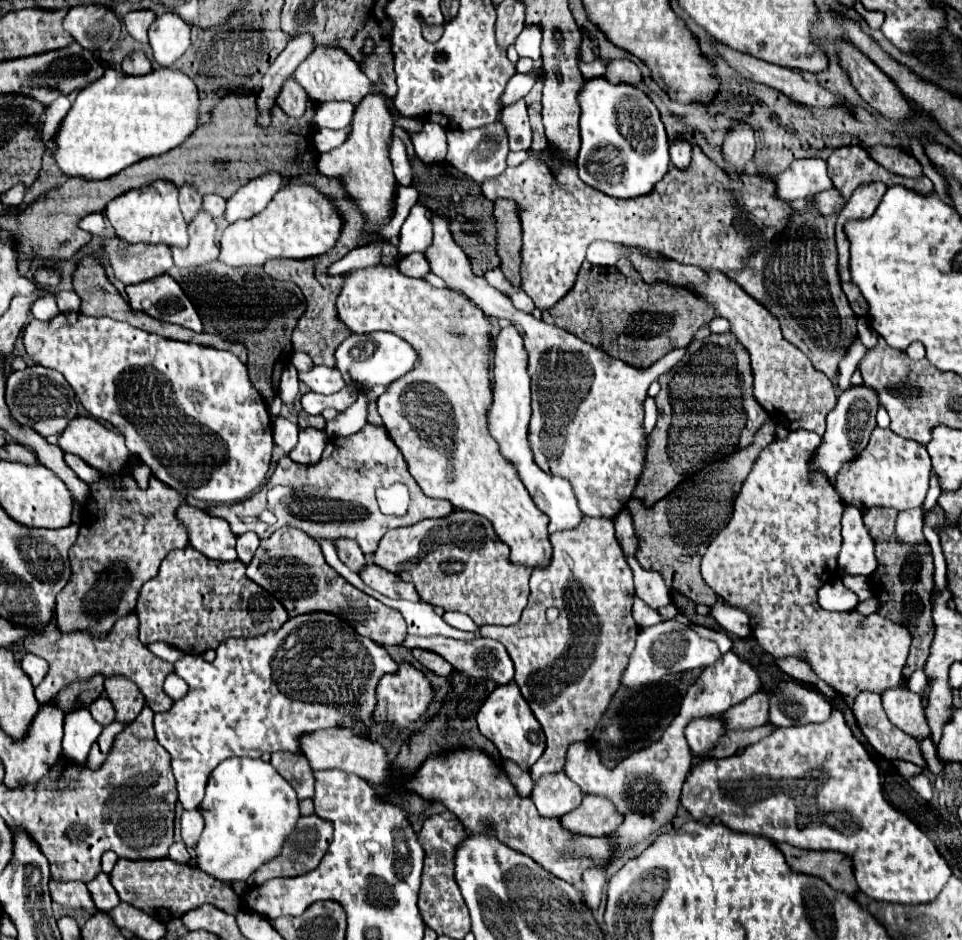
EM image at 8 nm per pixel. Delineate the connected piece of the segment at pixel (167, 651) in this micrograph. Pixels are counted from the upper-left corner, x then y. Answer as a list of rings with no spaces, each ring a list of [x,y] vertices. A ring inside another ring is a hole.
[[[153,642],[148,644],[148,648],[150,648],[150,652],[154,656],[158,656],[158,658],[162,658],[166,662],[176,662],[182,656],[182,652],[178,652],[174,646],[170,646],[170,644],[166,644],[165,642]]]

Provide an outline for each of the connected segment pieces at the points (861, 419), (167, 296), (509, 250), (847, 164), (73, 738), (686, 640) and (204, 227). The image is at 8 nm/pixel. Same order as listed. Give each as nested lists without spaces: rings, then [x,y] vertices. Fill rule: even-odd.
[[[862,386],[862,388],[848,388],[838,396],[836,406],[826,416],[826,432],[822,436],[822,444],[814,452],[814,460],[810,470],[822,472],[830,486],[834,488],[834,480],[842,464],[854,460],[858,452],[862,452],[870,440],[870,434],[876,426],[876,408],[878,408],[878,396],[874,390]]]
[[[168,274],[126,286],[126,294],[130,306],[138,312],[144,312],[162,322],[172,322],[194,332],[202,332],[202,320],[198,312],[182,292],[178,282]]]
[[[496,200],[494,216],[498,228],[498,254],[502,258],[500,270],[514,286],[520,286],[522,228],[518,218],[518,206],[512,200]]]
[[[844,146],[830,154],[828,158],[828,172],[834,188],[840,192],[844,200],[852,196],[852,192],[870,182],[884,182],[886,186],[904,184],[910,190],[916,190],[920,194],[932,194],[934,184],[928,176],[920,176],[918,180],[906,178],[906,176],[894,176],[880,164],[876,164],[866,150],[860,146]]]
[[[82,708],[78,712],[66,714],[64,720],[64,756],[74,760],[76,764],[82,764],[92,748],[92,744],[98,740],[102,732],[102,726],[98,726],[90,714],[88,708]]]
[[[660,622],[648,628],[642,628],[636,638],[636,648],[630,656],[628,668],[622,676],[622,684],[626,686],[644,686],[650,682],[658,682],[666,674],[678,674],[684,670],[694,668],[706,668],[714,664],[714,660],[720,658],[720,650],[716,642],[698,636],[694,630],[680,622]],[[660,664],[672,664],[672,666],[660,666]]]
[[[200,208],[200,212],[188,224],[188,234],[190,234],[190,242],[186,248],[172,248],[176,266],[194,268],[218,258],[218,246],[214,240],[216,224],[204,208]]]

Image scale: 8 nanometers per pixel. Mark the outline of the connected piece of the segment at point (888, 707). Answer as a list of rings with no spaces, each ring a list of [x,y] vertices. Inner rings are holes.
[[[902,688],[886,690],[882,694],[882,704],[890,722],[908,736],[916,740],[924,740],[930,736],[926,714],[922,710],[920,698],[914,692]]]

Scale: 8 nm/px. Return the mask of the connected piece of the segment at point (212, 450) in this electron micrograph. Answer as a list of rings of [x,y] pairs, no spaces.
[[[66,312],[66,314],[58,314],[56,318],[42,322],[42,320],[32,320],[26,330],[24,330],[24,346],[26,346],[26,354],[34,364],[58,370],[60,374],[66,376],[68,384],[74,388],[76,396],[80,398],[82,406],[98,420],[104,420],[108,424],[112,424],[114,428],[118,428],[124,438],[126,438],[126,446],[132,452],[132,456],[140,458],[142,462],[146,462],[152,470],[152,474],[162,480],[164,484],[168,484],[170,488],[174,488],[176,492],[184,494],[184,496],[194,496],[198,500],[210,502],[210,504],[234,504],[240,502],[244,498],[250,498],[252,492],[262,486],[266,482],[266,474],[270,468],[270,456],[272,456],[272,420],[270,414],[266,410],[266,404],[262,400],[262,396],[256,392],[256,388],[252,386],[250,378],[248,378],[248,370],[246,366],[232,354],[232,352],[224,352],[224,350],[214,350],[214,348],[206,348],[206,346],[198,346],[192,342],[176,342],[176,340],[168,340],[162,338],[158,334],[148,334],[144,330],[138,330],[126,322],[116,322],[112,318],[92,318],[92,316],[84,316],[80,312]]]

